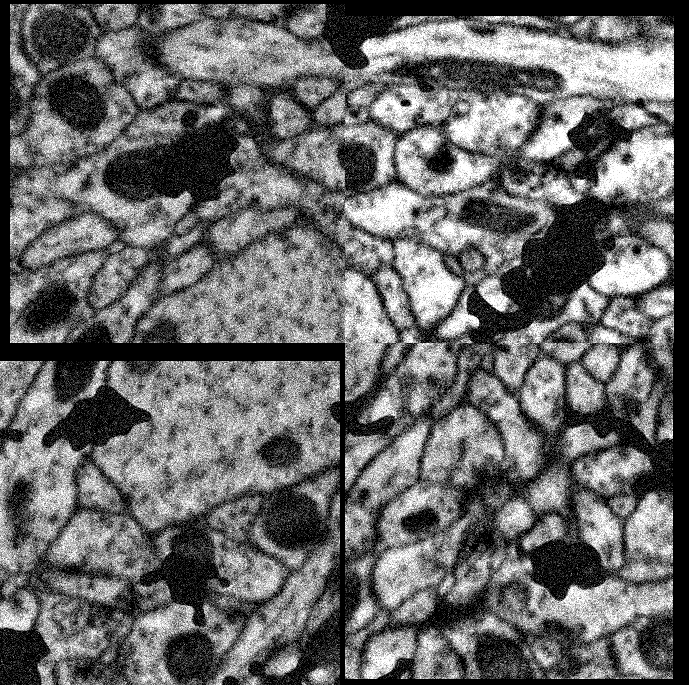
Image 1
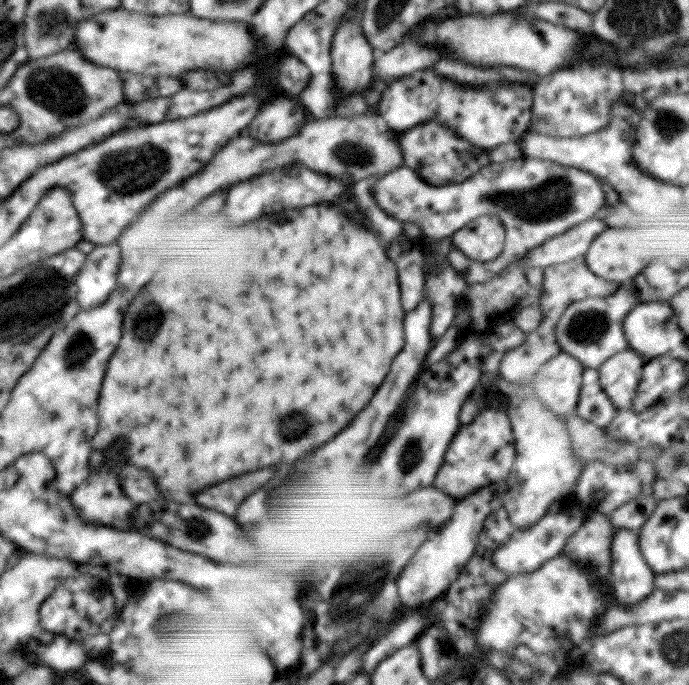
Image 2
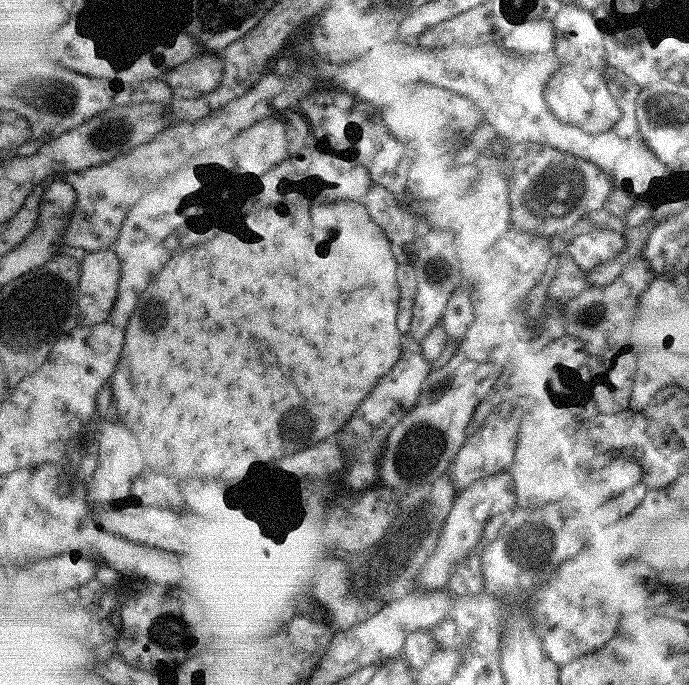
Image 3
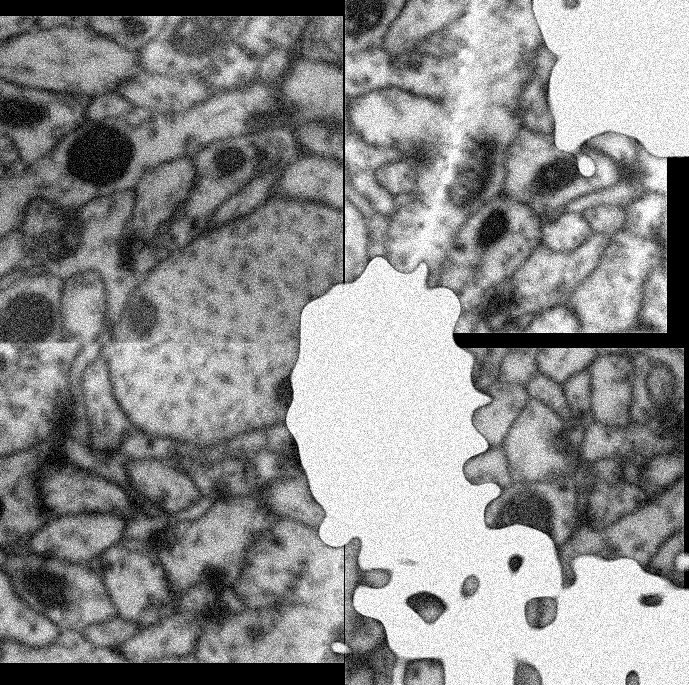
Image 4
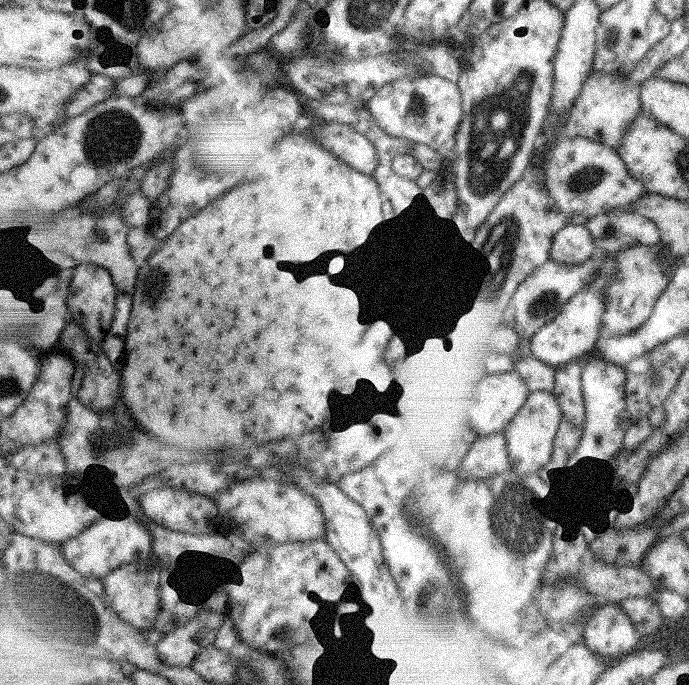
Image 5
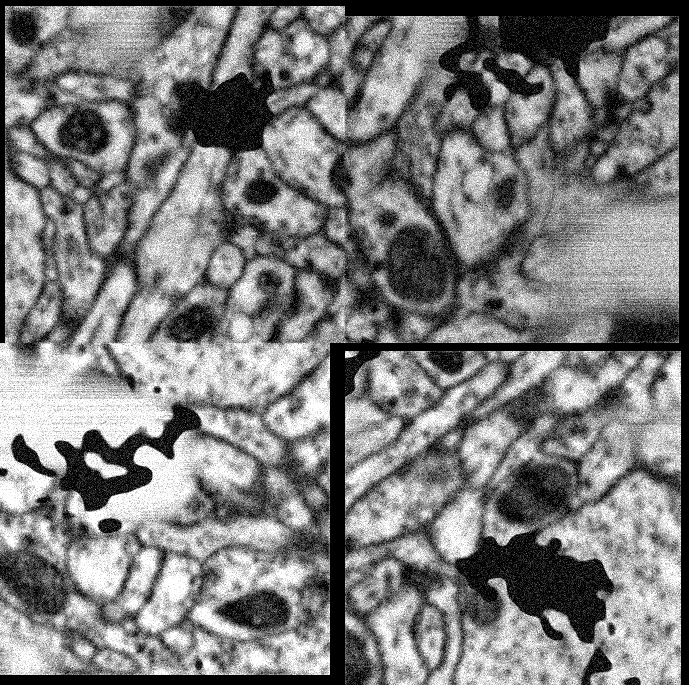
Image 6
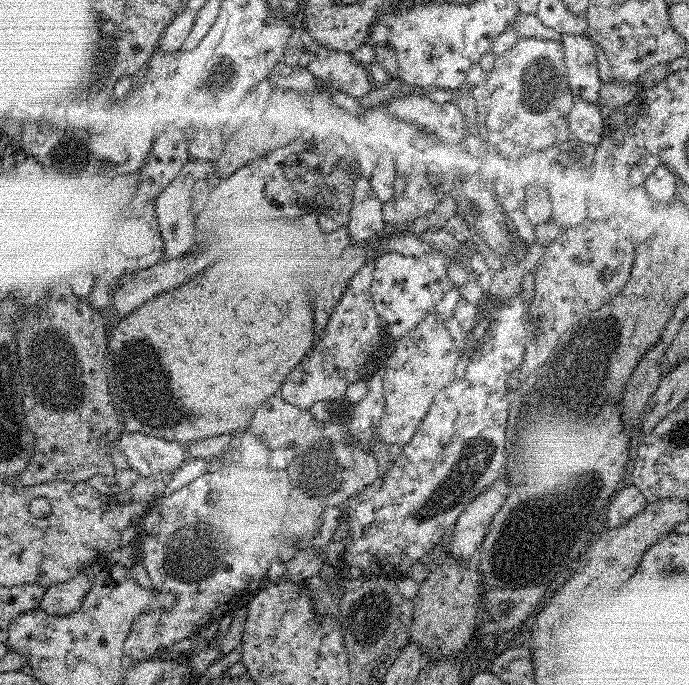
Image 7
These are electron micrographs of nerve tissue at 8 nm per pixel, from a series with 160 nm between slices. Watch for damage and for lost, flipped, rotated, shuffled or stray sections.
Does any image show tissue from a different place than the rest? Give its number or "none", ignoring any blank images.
7

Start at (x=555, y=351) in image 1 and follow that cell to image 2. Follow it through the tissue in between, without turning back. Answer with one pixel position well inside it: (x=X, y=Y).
(x=591, y=330)

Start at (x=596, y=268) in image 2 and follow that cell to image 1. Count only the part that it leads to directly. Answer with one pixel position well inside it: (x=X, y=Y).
(x=626, y=265)

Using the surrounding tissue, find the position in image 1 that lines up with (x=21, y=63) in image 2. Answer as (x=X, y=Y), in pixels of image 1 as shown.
(x=31, y=67)

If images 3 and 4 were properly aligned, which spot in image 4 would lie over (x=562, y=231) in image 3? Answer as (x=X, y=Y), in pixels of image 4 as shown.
(x=546, y=218)

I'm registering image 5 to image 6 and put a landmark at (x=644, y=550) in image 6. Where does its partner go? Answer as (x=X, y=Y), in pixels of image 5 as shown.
(x=300, y=189)

